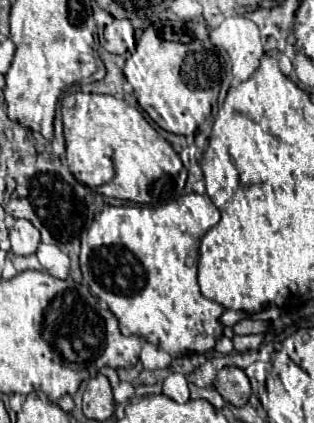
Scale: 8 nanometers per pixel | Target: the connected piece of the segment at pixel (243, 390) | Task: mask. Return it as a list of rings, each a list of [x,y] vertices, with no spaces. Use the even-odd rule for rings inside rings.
[[[235,366],[223,368],[217,374],[215,388],[223,396],[223,400],[233,404],[233,406],[245,406],[249,396],[251,396],[251,386],[249,386],[247,374]]]

